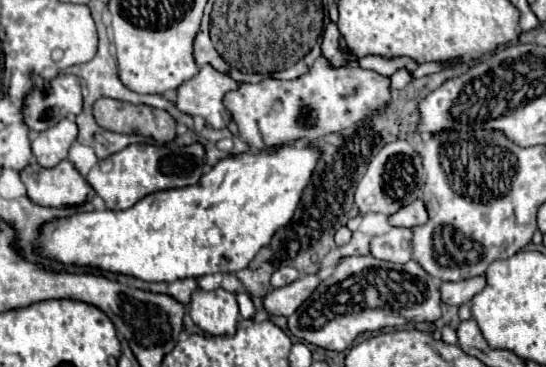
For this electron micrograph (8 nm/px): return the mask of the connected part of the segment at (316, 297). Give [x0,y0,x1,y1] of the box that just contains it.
[287,255,441,351]

